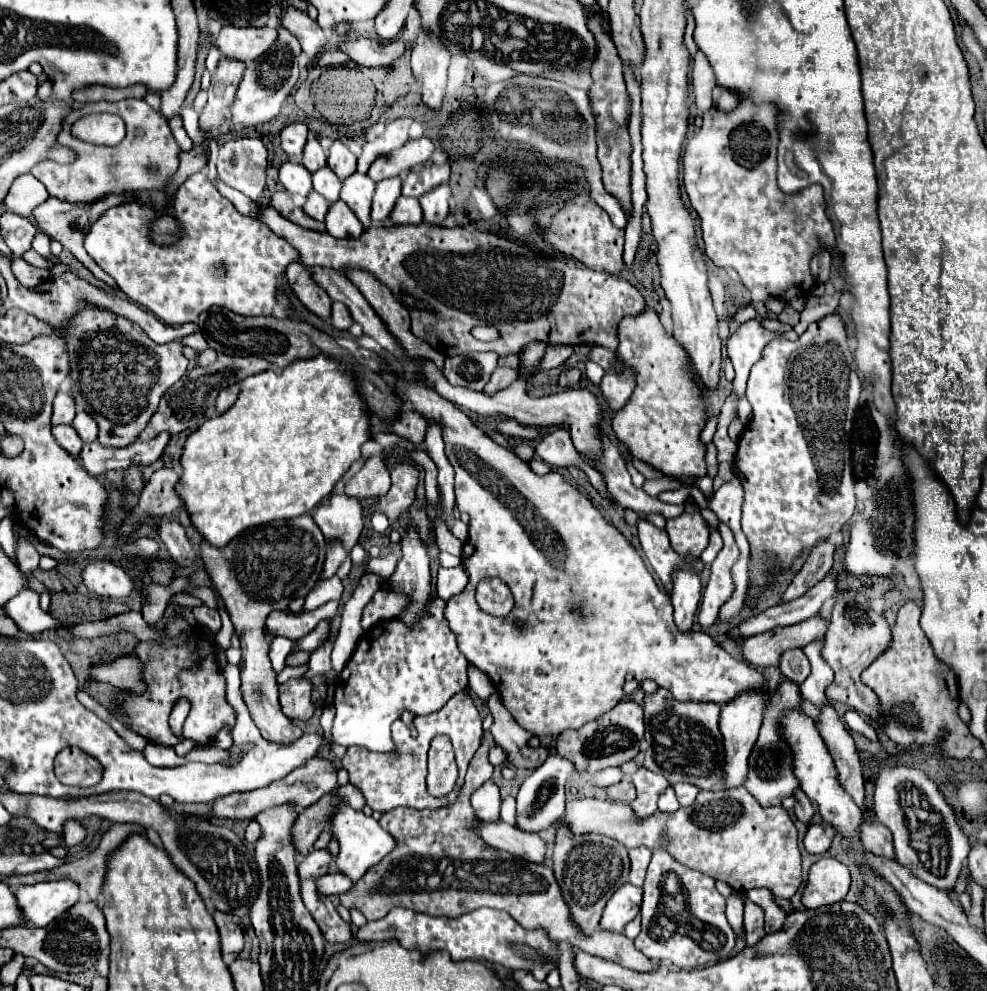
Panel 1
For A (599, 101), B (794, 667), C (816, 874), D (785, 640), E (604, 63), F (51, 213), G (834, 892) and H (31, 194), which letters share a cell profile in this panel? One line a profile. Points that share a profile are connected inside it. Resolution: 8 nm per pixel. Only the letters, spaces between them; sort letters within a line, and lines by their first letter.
A E
B
C G
D
F
H

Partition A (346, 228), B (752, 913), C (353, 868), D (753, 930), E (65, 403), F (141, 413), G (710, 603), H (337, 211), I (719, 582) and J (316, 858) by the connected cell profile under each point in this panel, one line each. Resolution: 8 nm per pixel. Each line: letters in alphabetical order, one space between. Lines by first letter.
A H
B D
C
E
F
G I
J

